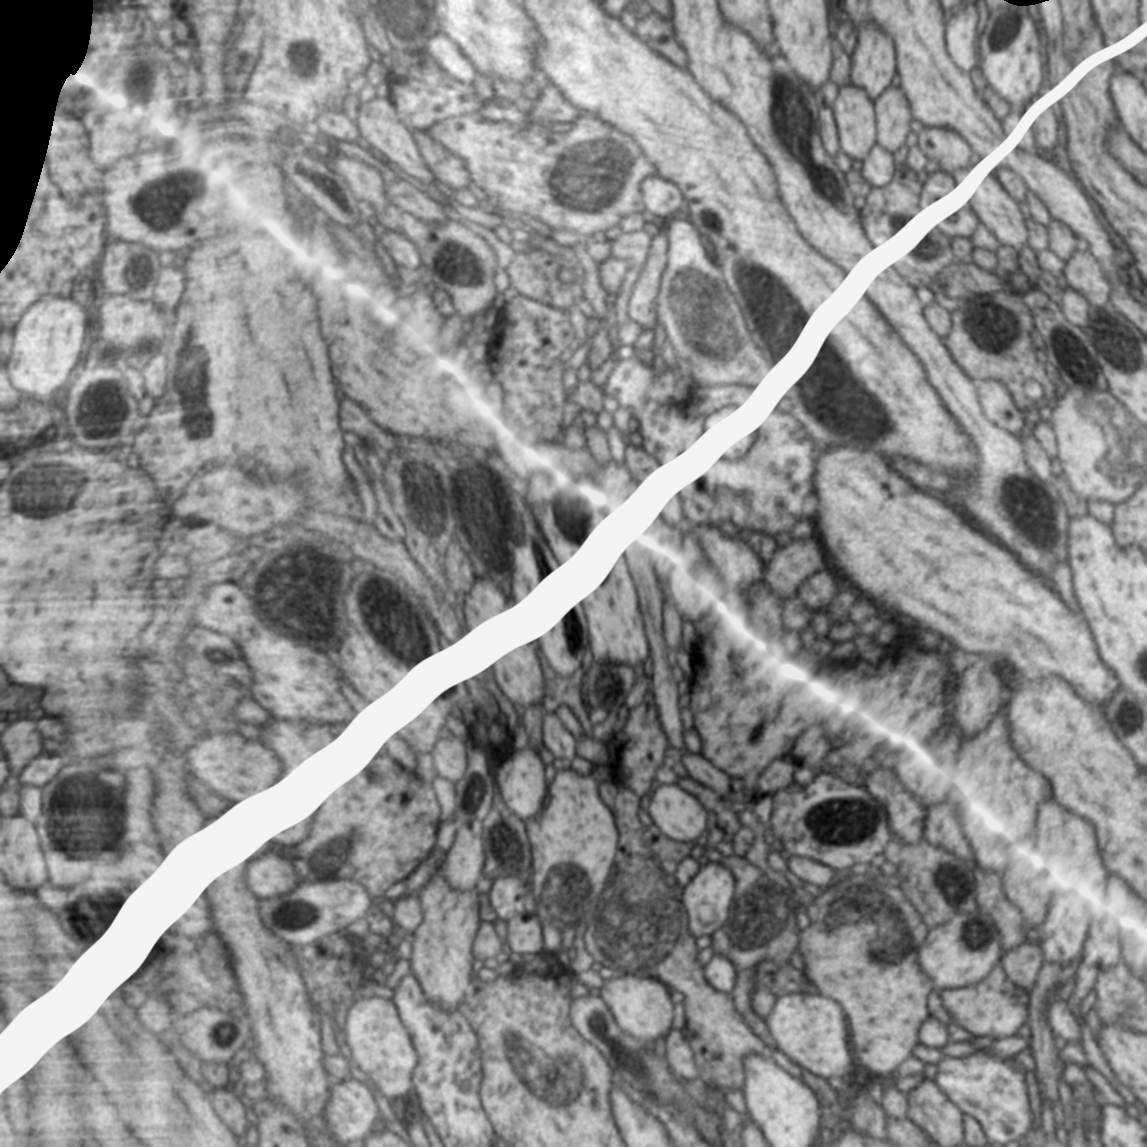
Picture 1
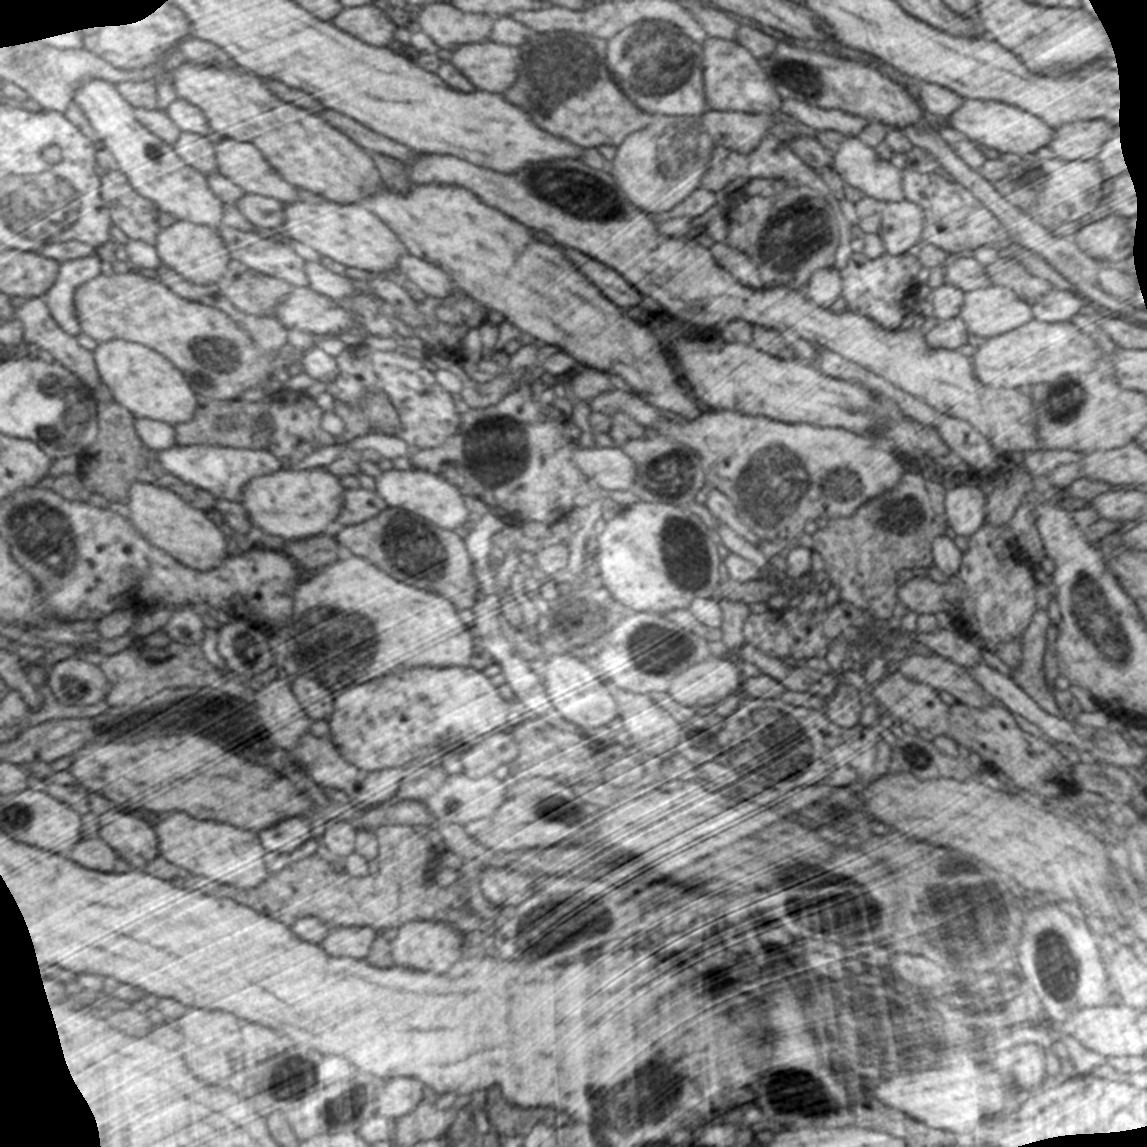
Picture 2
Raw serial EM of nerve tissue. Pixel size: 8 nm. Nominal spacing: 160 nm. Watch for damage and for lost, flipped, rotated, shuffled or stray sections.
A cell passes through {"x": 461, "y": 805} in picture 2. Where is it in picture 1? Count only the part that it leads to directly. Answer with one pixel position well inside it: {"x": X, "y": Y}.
{"x": 449, "y": 757}

